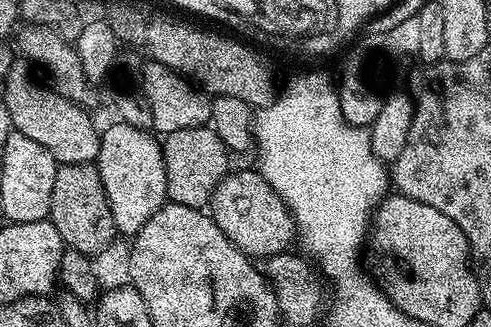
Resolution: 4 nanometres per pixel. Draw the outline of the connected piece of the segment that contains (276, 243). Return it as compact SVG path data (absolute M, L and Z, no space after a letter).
M255 168L240 169L235 173L236 170L231 175L223 177L216 190L212 192L210 216L214 223L218 223L222 235L226 235L226 239L230 239L234 247L238 247L253 259L267 259L291 250L294 245L294 222L291 211L284 206L284 200L273 191L270 183L266 183L266 179Z

